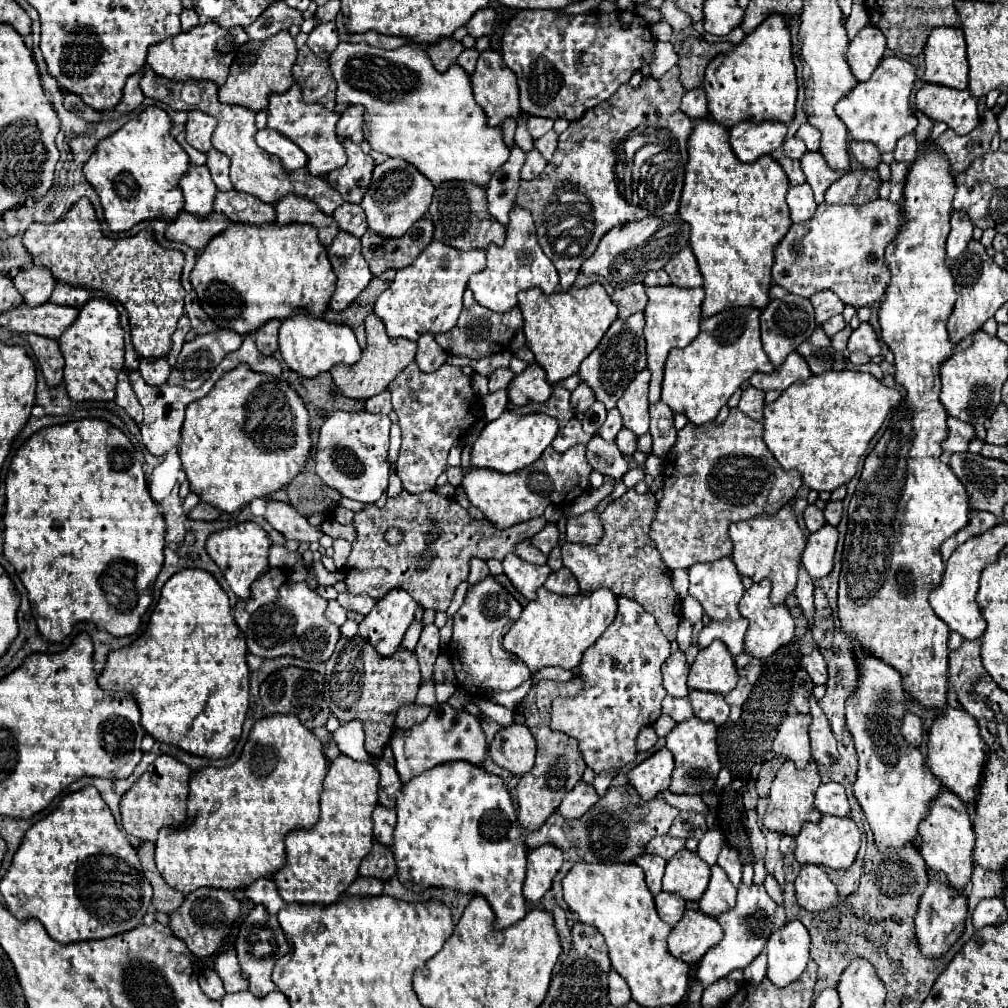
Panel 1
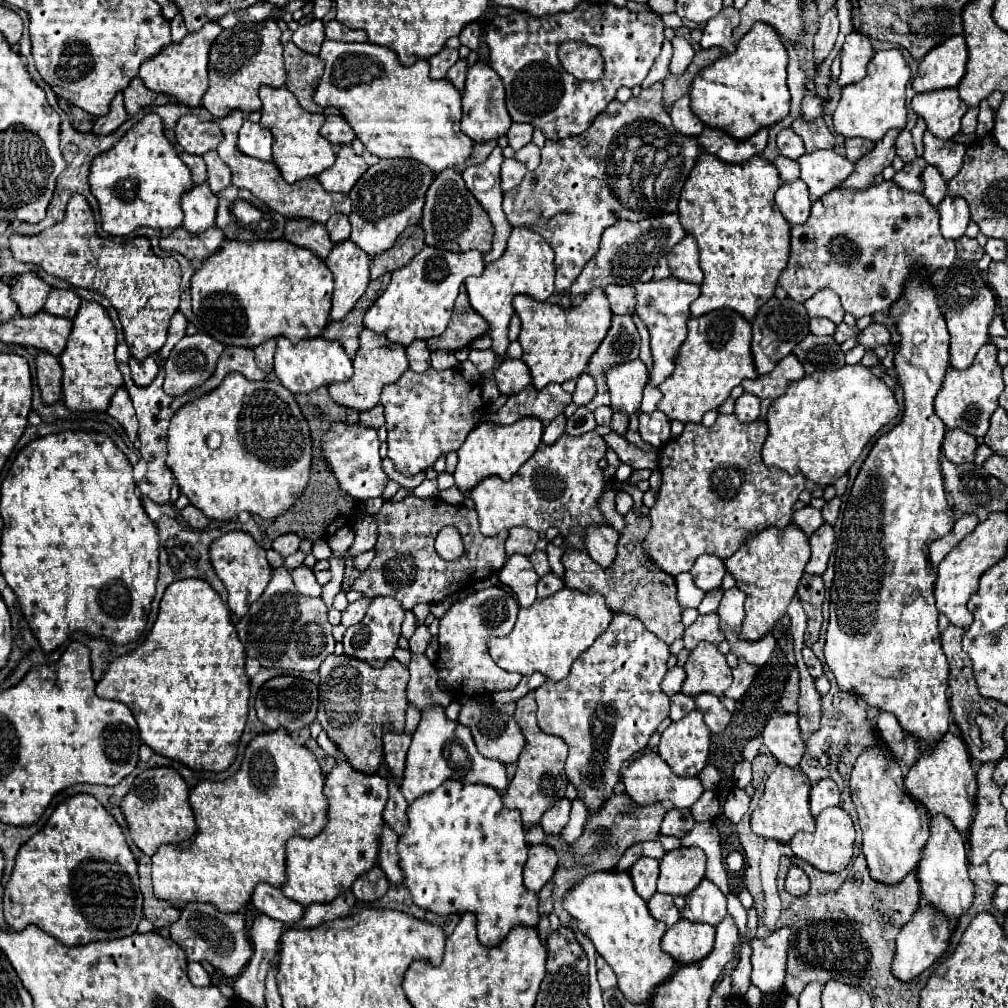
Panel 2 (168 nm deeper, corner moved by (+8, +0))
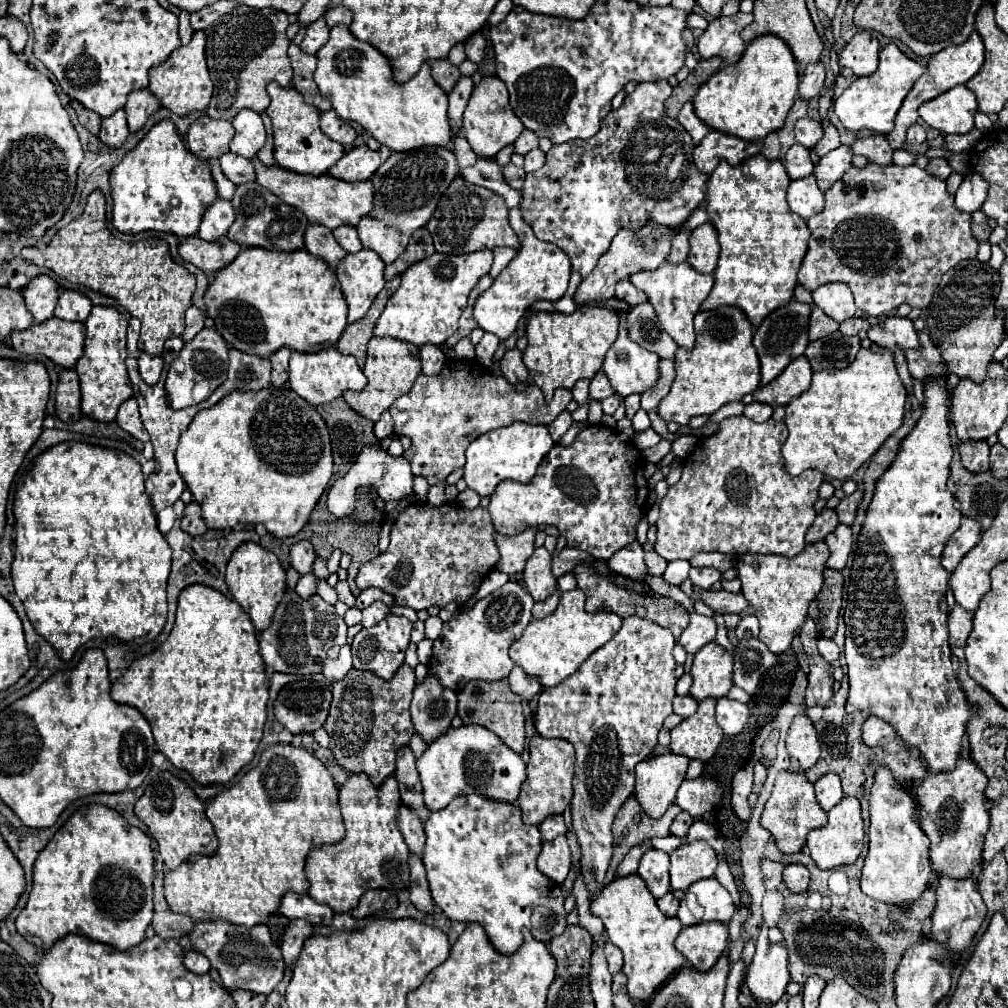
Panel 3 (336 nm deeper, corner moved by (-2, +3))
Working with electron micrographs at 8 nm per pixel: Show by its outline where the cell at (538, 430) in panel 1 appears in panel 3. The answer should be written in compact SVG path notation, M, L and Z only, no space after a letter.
M513 423L489 433L483 433L467 447L467 463L463 467L463 479L469 489L477 491L481 497L487 497L495 491L495 487L505 481L529 483L535 477L535 471L543 457L553 449L553 439L545 425L523 425Z

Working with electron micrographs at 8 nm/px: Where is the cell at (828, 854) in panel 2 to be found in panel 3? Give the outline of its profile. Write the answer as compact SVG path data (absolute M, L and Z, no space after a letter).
M843 797L833 809L829 809L829 823L821 829L811 829L807 835L807 849L819 869L837 869L847 863L855 863L863 849L863 819L859 799Z

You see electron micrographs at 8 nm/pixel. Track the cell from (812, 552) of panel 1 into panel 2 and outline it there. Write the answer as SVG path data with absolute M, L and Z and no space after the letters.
M823 524L817 532L811 534L811 538L809 538L811 558L809 558L807 566L805 566L807 574L823 574L825 572L833 540L835 540L835 534L833 534L831 524Z

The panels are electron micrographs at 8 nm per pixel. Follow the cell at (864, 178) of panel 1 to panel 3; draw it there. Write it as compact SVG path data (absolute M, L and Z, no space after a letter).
M973 31L971 37L969 37L963 45L947 47L947 49L943 49L943 51L939 51L939 53L935 53L935 55L931 57L925 75L921 75L919 81L913 85L913 89L911 89L909 95L905 97L905 101L903 101L903 105L901 105L897 117L895 117L895 129L889 133L889 143L891 143L893 149L901 149L901 145L905 143L905 131L907 131L907 127L913 125L913 123L917 123L917 119L919 119L919 115L917 115L919 105L923 105L923 103L927 103L927 101L939 97L941 93L949 91L949 89L955 87L955 85L967 83L973 75L977 75L977 71L979 71L981 65L983 65L983 53L985 53L983 41L981 41L979 33Z

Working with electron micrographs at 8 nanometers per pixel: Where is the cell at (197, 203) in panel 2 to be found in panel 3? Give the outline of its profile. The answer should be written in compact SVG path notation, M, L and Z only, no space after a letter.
M217 199L215 205L211 205L211 209L207 209L207 213L203 215L199 237L205 241L219 241L221 237L227 235L233 221L235 221L235 211L231 203Z

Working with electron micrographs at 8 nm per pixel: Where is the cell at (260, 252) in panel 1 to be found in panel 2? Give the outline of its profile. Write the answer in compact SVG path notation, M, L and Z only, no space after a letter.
M225 240L223 246L203 260L201 268L191 278L191 304L203 330L225 346L255 348L267 338L287 336L293 342L319 336L329 322L333 294L333 276L325 262L311 250L295 246L287 240L257 240L239 242Z

